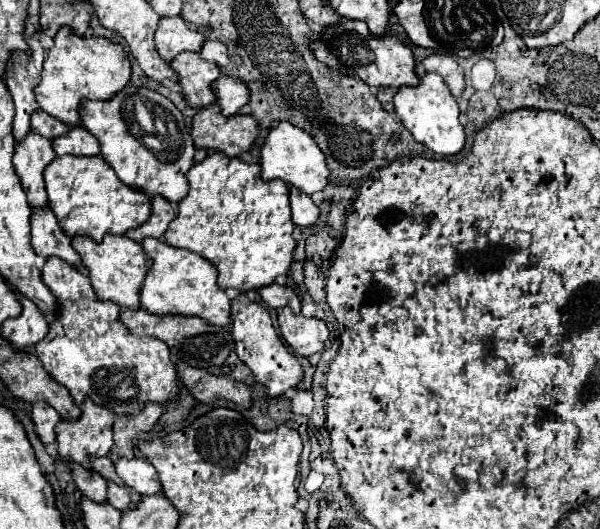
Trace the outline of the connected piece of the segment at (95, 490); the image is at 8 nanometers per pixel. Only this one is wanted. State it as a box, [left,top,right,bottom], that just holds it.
[69,467,107,503]

